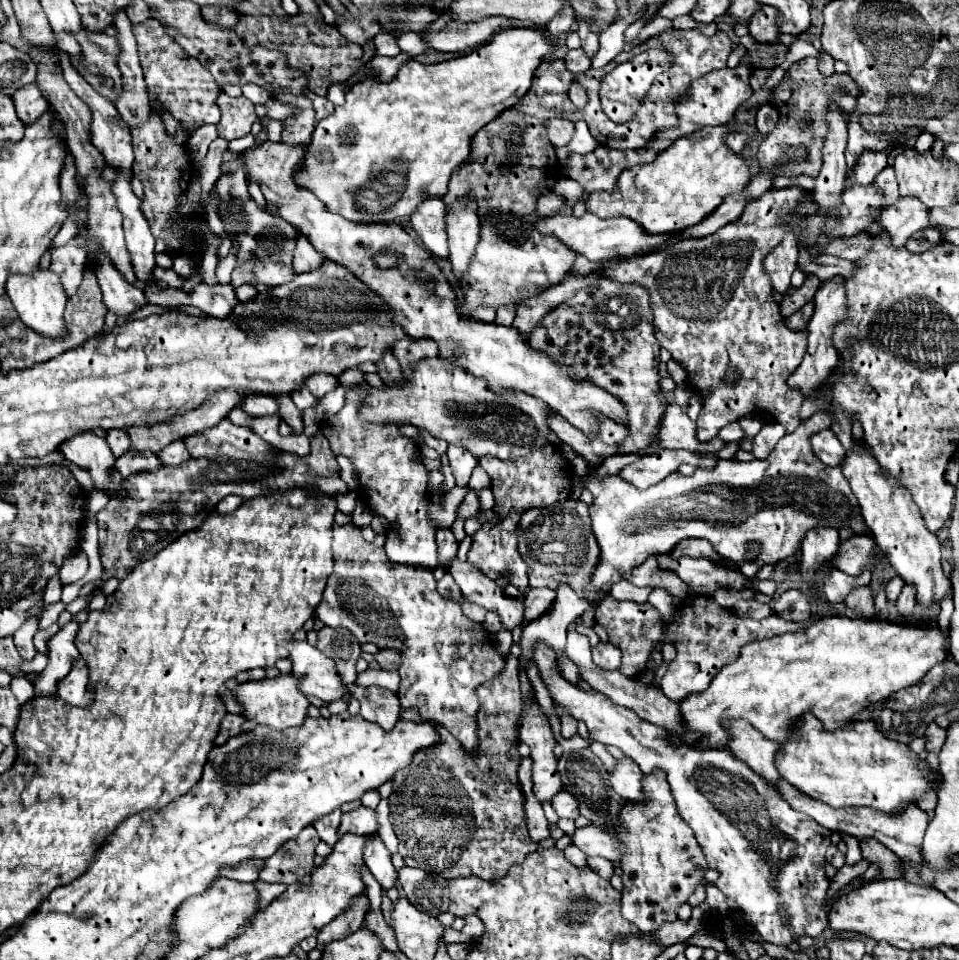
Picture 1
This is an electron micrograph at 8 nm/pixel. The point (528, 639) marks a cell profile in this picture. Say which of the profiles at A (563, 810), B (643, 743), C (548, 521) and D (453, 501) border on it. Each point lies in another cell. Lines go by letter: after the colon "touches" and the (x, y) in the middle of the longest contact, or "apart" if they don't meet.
A: apart
B: touches (546, 645)
C: touches (574, 590)
D: apart

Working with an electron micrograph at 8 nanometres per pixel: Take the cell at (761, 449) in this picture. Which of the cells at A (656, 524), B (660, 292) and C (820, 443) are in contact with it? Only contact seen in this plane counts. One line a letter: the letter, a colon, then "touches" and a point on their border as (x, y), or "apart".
A: touches (772, 450)
B: touches (780, 424)
C: apart

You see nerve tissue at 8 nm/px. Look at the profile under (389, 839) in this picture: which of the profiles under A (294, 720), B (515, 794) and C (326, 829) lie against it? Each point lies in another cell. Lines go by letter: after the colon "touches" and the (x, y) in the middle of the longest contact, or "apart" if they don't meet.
A: apart
B: touches (393, 826)
C: apart

